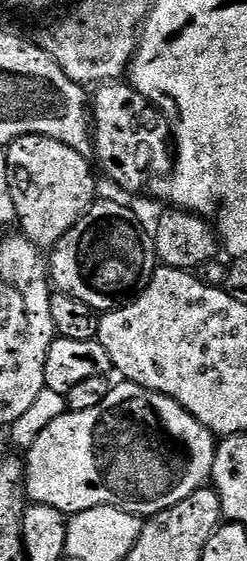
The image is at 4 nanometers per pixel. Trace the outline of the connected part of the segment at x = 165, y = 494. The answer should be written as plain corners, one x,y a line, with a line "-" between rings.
118,381
92,409
67,410
65,414
56,416
35,437
30,456
24,462
24,495
30,503
60,509
67,517
97,507
115,507
130,515
149,517
207,486
214,464
216,436
172,397

